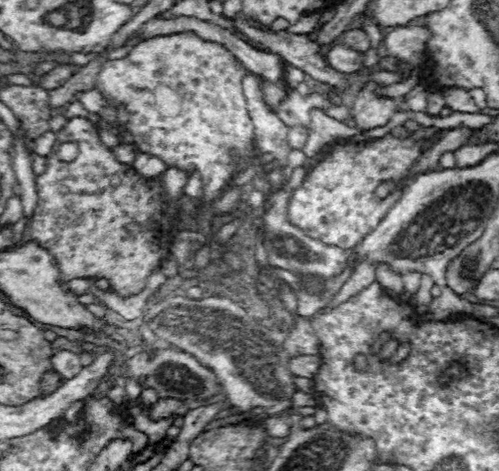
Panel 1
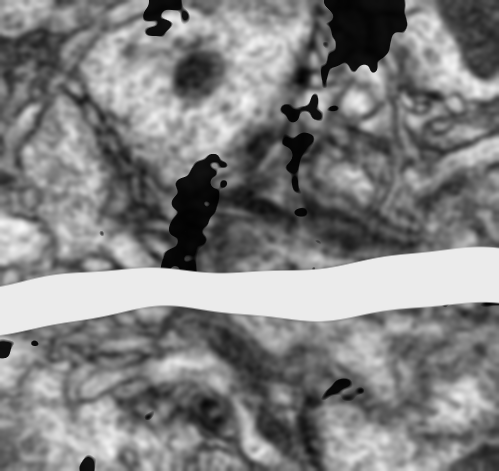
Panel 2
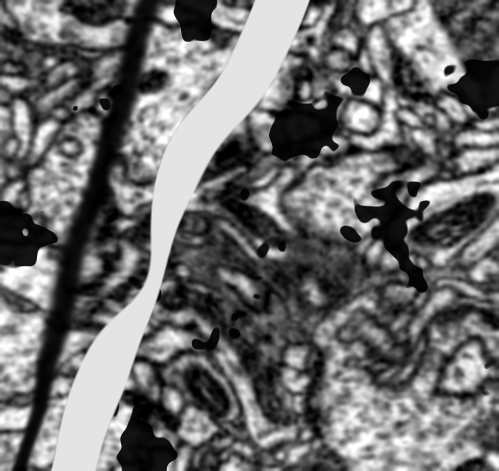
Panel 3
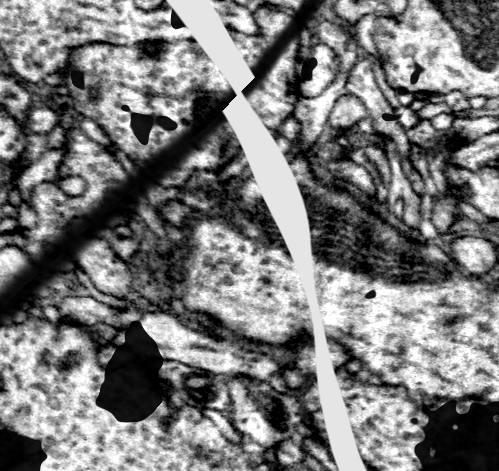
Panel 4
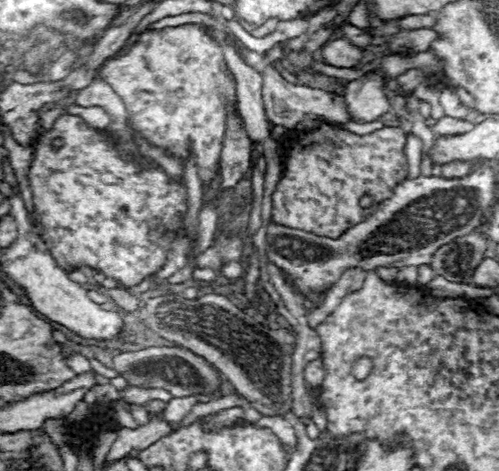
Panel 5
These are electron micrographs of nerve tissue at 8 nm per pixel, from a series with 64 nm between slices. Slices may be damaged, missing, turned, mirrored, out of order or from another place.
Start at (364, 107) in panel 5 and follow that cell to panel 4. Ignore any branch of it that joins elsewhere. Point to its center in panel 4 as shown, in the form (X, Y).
(349, 112)

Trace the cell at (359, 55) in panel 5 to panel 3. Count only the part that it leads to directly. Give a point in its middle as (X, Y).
(338, 60)

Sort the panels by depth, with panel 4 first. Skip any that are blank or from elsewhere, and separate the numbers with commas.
4, 2, 3, 1, 5

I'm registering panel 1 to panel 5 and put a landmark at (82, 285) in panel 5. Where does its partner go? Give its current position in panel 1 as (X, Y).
(80, 289)

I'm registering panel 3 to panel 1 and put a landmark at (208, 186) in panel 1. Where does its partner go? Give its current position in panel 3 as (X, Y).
(149, 166)

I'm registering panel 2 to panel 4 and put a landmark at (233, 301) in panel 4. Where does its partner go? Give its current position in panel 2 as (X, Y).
(260, 329)

